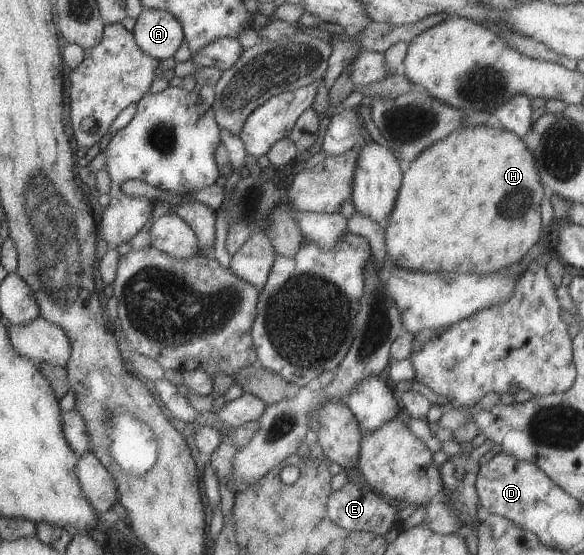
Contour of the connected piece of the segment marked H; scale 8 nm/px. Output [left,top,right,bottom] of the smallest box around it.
[384,125,547,274]

